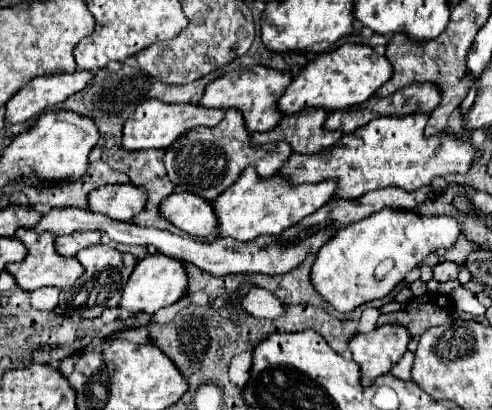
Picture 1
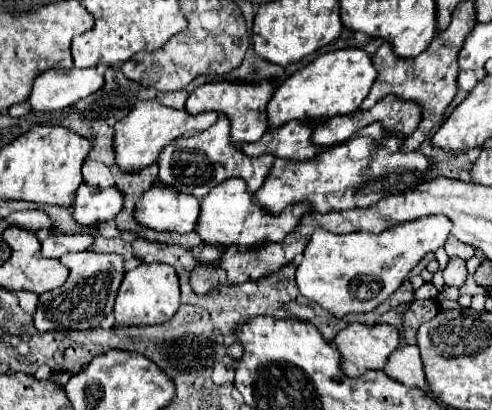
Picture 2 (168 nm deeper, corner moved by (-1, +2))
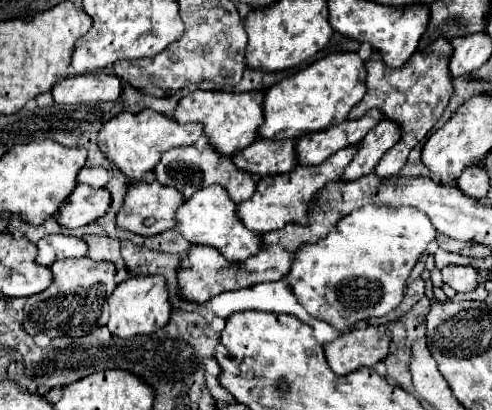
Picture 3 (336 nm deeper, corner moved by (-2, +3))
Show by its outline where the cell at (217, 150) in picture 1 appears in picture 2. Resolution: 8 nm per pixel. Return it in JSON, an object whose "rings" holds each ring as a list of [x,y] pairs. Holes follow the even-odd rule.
{"rings":[[[219,116],[217,122],[207,128],[205,132],[199,132],[195,136],[181,136],[173,140],[159,156],[157,166],[159,166],[159,180],[167,186],[177,188],[179,192],[191,194],[197,200],[203,200],[203,196],[223,180],[231,176],[239,176],[247,182],[249,192],[257,192],[261,184],[265,182],[265,176],[269,176],[269,168],[273,166],[275,156],[259,156],[259,158],[249,158],[241,154],[241,150],[229,140],[229,118]],[[235,156],[243,158],[241,162],[233,162]]]}

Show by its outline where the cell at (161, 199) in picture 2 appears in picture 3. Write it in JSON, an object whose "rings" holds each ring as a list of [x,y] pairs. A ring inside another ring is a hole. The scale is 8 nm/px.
{"rings":[[[146,181],[130,183],[128,185],[128,193],[124,197],[124,203],[122,203],[120,211],[116,213],[116,225],[120,229],[130,231],[130,233],[152,237],[152,235],[158,235],[162,231],[174,229],[174,225],[176,225],[174,215],[176,215],[176,209],[182,203],[184,203],[184,197],[178,191],[174,191],[174,187],[164,187],[158,181],[152,181],[152,183],[146,183]]]}

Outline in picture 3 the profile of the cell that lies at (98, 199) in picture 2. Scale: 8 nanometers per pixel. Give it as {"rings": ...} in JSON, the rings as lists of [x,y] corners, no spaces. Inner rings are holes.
{"rings":[[[76,185],[70,199],[58,209],[56,221],[62,227],[76,229],[102,217],[110,207],[110,193],[88,185]]]}

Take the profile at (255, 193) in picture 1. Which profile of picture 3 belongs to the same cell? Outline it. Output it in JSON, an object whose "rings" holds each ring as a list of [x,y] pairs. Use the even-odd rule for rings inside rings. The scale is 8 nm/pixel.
{"rings":[[[210,185],[202,191],[196,191],[190,199],[186,199],[178,207],[176,231],[190,243],[208,245],[208,247],[218,249],[226,257],[228,263],[240,263],[260,251],[260,235],[248,231],[240,223],[236,215],[236,203],[228,197],[226,189],[222,189],[220,185]]]}

